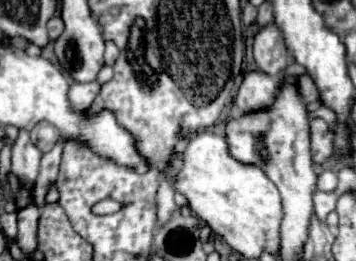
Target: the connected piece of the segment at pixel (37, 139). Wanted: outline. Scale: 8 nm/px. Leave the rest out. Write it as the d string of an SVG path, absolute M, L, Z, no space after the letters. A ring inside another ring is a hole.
M38 123L32 131L30 131L30 137L32 137L32 143L42 151L42 153L48 153L52 147L54 147L54 143L58 141L58 131L56 131L56 127L52 127L50 123Z

